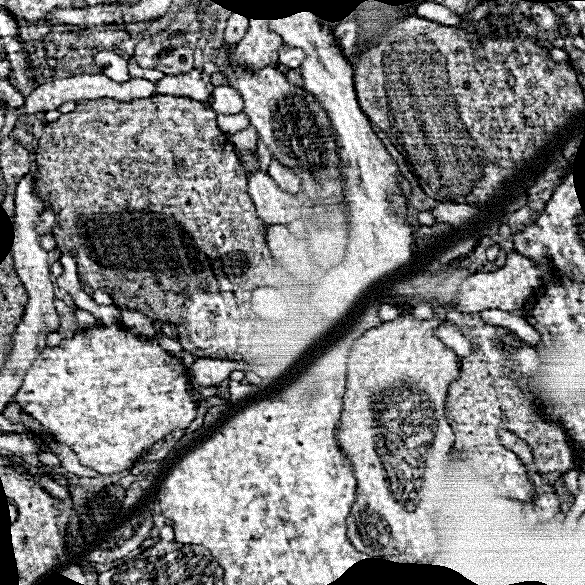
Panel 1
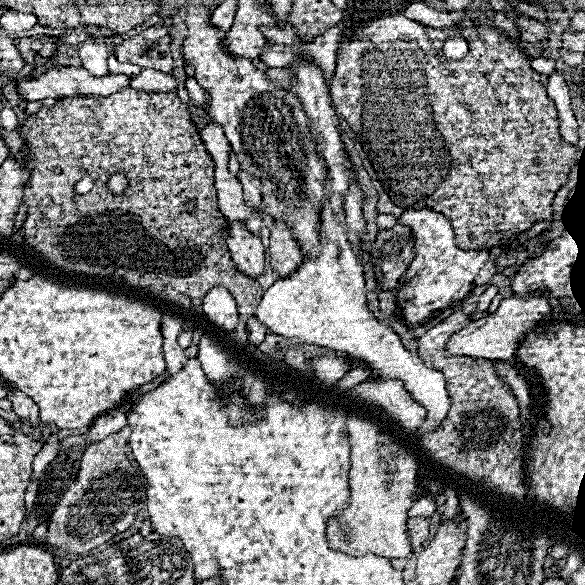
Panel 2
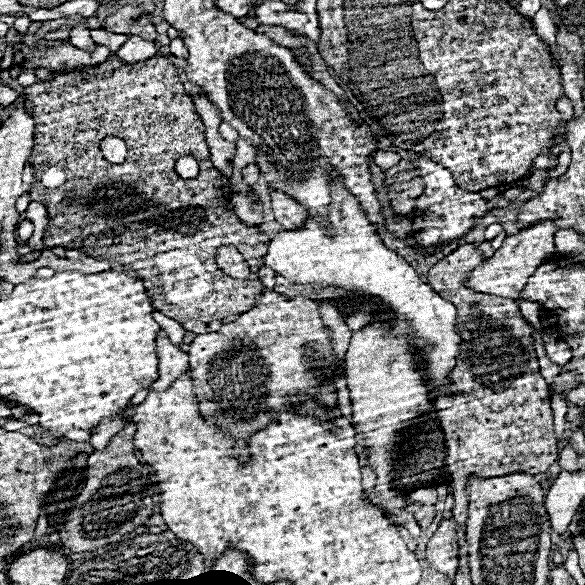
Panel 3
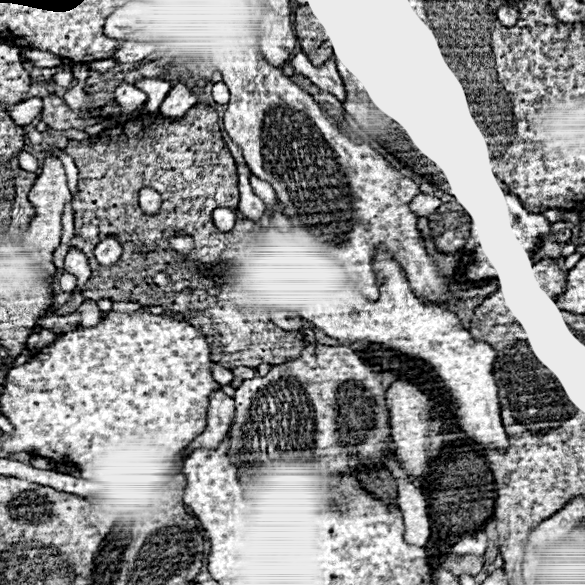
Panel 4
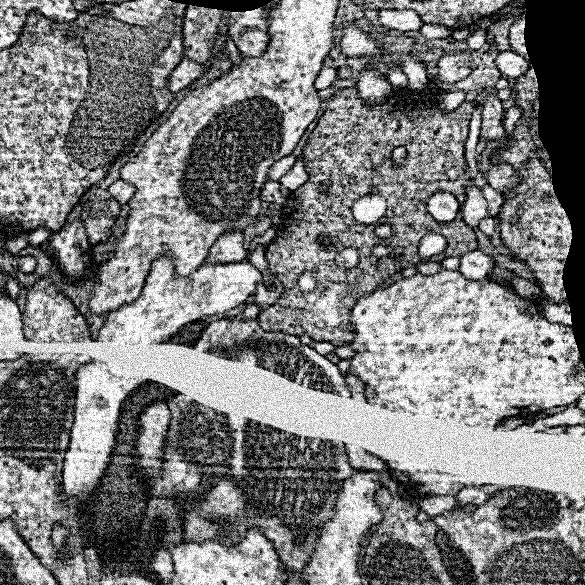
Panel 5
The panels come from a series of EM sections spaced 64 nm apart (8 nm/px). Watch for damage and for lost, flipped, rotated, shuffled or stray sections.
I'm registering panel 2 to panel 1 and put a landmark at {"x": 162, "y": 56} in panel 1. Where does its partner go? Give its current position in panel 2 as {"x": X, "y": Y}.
{"x": 143, "y": 50}

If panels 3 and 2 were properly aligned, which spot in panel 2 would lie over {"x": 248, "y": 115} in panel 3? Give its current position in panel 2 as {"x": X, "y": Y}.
{"x": 254, "y": 158}

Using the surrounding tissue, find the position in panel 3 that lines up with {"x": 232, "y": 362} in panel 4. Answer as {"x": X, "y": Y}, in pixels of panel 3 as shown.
{"x": 184, "y": 315}

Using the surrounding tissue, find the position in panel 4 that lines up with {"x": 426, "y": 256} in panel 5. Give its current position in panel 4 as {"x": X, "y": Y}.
{"x": 133, "y": 294}

